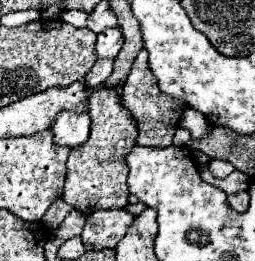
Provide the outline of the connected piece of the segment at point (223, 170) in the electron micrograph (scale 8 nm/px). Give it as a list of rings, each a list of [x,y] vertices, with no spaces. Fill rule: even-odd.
[[[211,160],[209,162],[209,170],[215,178],[227,178],[235,168],[231,166],[231,162],[225,162],[225,160]]]

